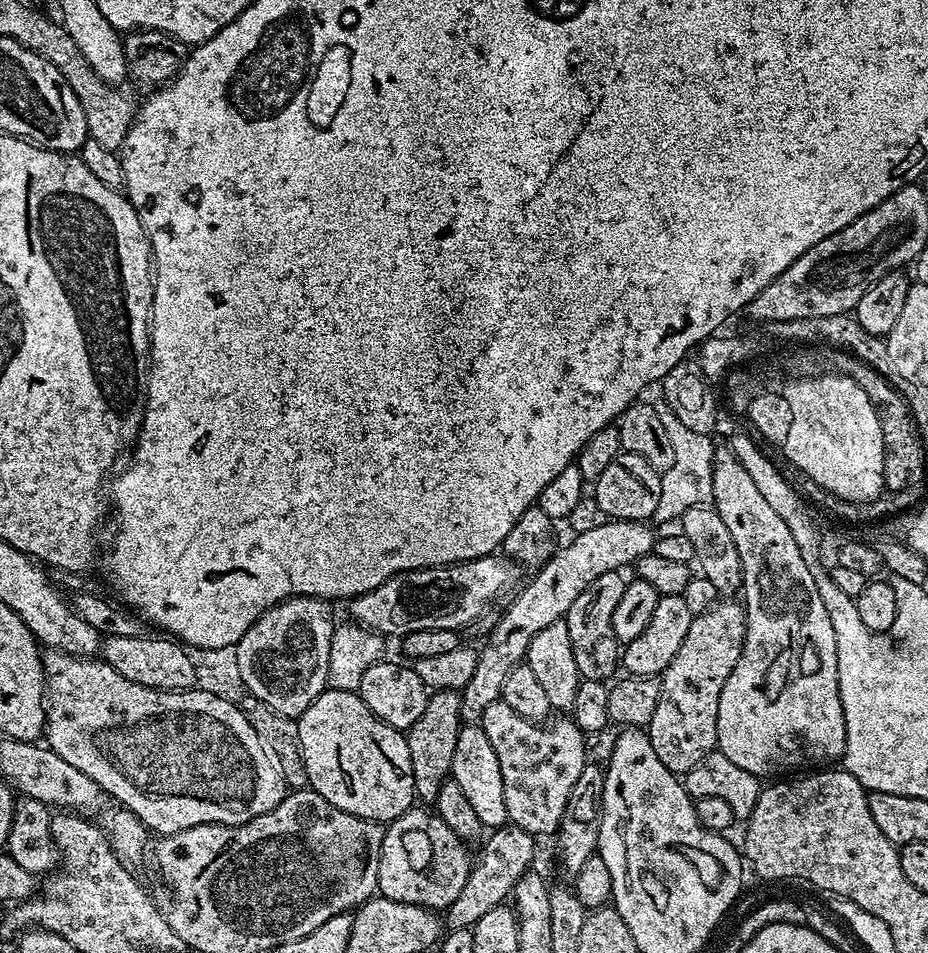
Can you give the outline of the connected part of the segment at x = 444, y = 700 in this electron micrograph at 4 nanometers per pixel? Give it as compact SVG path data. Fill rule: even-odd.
M433 691L426 702L426 710L422 710L422 718L418 718L418 722L414 722L414 726L407 729L414 790L419 799L434 802L438 798L438 790L442 790L444 781L449 779L454 762L454 745L458 742L462 727L460 698L460 692Z

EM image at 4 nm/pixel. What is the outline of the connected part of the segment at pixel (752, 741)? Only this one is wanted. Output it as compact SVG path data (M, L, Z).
M717 447L713 454L713 500L717 514L726 522L726 527L734 538L734 546L738 546L738 558L742 558L744 582L742 585L742 607L748 618L748 633L744 639L744 649L740 655L738 666L726 678L726 686L722 686L722 694L718 698L718 726L716 727L716 743L718 751L730 758L734 765L759 778L780 778L783 772L796 774L801 770L820 770L843 761L846 750L846 718L842 714L842 698L838 694L838 650L834 646L834 626L830 626L830 618L826 615L826 606L822 606L822 598L818 594L816 576L813 569L802 558L798 550L798 542L794 542L794 534L790 534L790 526L782 522L782 517L773 510L756 489L750 474L733 454L731 447Z

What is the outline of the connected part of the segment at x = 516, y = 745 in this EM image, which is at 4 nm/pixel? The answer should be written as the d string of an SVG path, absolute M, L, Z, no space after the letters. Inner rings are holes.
M502 699L492 702L479 720L480 729L494 746L494 754L498 754L498 766L502 766L502 791L506 794L509 821L537 838L559 833L574 786L585 775L585 733L568 718L551 724L541 726L518 718Z

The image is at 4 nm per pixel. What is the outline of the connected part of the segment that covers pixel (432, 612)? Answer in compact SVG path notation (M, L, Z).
M493 554L461 564L447 564L445 568L419 568L413 572L399 572L397 576L391 576L389 580L382 582L382 586L355 597L350 604L351 619L361 628L368 628L384 638L403 638L406 634L414 634L414 630L464 630L467 624L474 623L511 586L511 567L513 565L507 559Z

